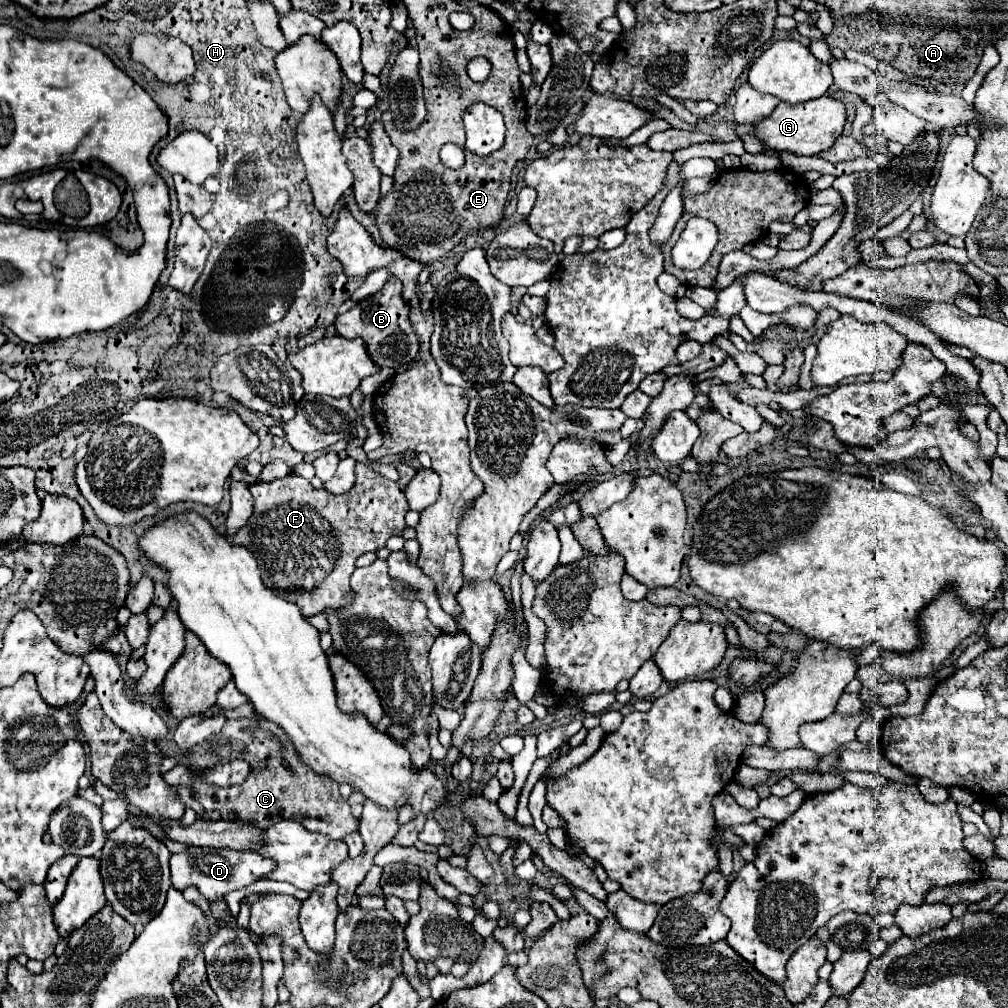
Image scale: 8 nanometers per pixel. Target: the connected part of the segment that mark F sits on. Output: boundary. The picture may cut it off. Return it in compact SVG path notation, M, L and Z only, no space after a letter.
M357 464L355 468L355 484L345 494L331 494L327 490L317 490L309 484L309 480L287 474L285 478L273 482L257 482L249 490L255 498L253 518L233 536L233 544L245 546L253 552L255 560L261 568L263 582L275 590L277 596L297 604L303 616L313 616L323 612L325 608L339 608L351 604L351 588L349 576L355 570L355 560L365 552L377 552L385 546L391 536L401 536L405 530L405 514L409 512L409 504L405 500L405 488L417 474L417 468L411 464L397 464L399 480L389 480L383 474L375 472L367 464Z

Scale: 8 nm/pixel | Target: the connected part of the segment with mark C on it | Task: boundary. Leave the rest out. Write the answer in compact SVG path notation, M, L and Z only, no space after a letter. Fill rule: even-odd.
M263 718L227 720L223 728L223 748L219 748L219 752L197 746L189 750L187 756L187 766L193 774L195 768L201 768L201 764L215 764L215 760L225 760L227 756L245 758L251 764L251 776L243 784L231 788L211 788L209 784L203 784L199 776L195 776L193 788L197 792L197 800L207 812L219 810L221 818L225 820L241 820L247 824L255 822L261 828L275 826L281 820L295 820L307 830L331 836L333 840L343 840L351 832L359 832L359 818L351 814L349 802L339 794L339 784L335 784L335 780L329 776L315 774L311 768L307 768L287 732L279 728L279 724ZM227 744L231 744L231 748L227 748Z

